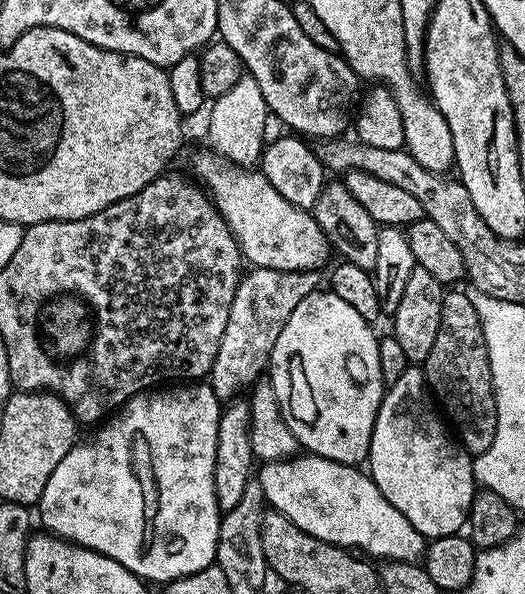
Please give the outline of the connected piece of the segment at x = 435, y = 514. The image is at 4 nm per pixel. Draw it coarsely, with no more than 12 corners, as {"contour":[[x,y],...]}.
{"contour":[[403,370],[375,416],[367,472],[427,538],[458,535],[473,456]]}

